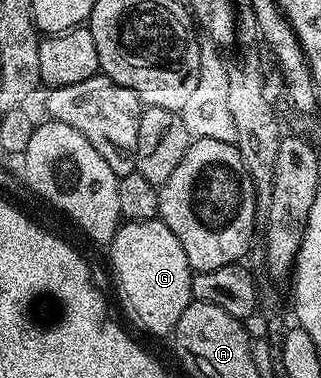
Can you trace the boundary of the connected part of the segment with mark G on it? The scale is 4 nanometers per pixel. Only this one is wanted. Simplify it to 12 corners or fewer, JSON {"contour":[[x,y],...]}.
{"contour":[[120,223],[111,268],[131,320],[170,337],[193,299],[181,242]]}

